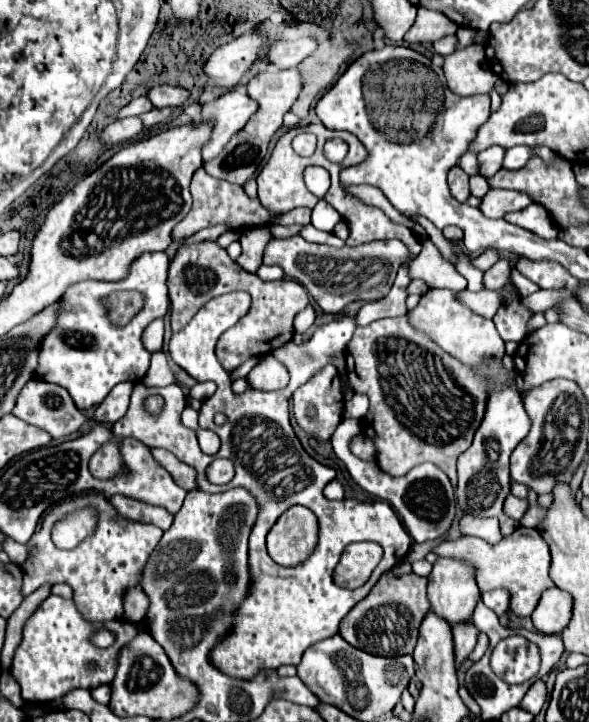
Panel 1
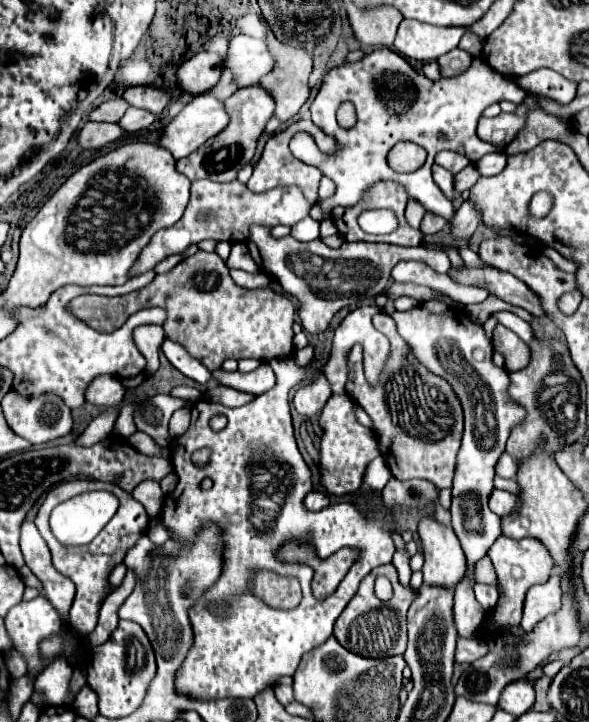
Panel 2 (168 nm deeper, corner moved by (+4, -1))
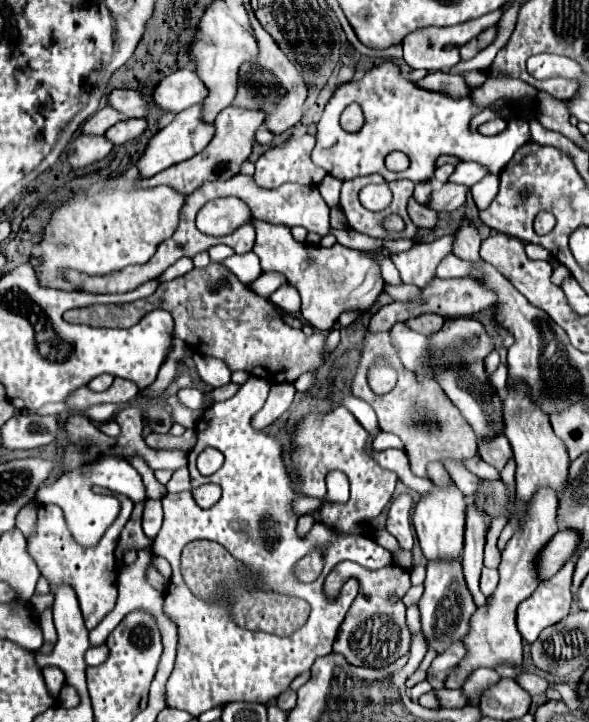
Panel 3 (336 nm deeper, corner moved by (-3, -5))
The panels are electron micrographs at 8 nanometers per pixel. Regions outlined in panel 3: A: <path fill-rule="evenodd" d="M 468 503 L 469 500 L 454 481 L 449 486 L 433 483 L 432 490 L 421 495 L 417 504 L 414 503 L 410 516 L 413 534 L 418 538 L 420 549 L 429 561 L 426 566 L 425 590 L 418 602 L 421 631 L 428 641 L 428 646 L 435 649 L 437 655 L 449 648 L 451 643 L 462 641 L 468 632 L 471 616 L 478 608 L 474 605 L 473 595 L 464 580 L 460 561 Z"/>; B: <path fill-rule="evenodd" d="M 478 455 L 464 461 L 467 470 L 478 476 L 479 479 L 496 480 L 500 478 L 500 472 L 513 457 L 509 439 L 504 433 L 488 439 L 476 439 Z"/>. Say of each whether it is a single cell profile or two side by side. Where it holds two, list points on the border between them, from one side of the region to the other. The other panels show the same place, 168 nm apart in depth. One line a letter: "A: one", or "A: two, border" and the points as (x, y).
A: two, border (459, 557), (431, 559), (429, 561)
B: two, border (477, 455), (488, 463), (499, 472)

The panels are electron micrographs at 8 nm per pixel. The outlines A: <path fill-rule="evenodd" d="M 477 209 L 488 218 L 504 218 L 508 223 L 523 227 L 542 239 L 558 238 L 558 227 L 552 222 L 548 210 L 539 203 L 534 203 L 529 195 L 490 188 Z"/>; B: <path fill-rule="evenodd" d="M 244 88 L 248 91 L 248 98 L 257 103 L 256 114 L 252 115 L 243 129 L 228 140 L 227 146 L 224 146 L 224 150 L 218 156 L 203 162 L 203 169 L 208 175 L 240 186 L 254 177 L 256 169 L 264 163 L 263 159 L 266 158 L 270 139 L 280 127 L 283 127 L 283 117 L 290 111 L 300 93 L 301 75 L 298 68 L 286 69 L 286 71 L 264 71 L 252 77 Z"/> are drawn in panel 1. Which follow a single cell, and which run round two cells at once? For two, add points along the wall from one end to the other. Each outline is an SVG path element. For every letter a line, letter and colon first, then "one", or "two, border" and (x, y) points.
A: two, border (532, 202), (520, 209), (508, 212), (504, 217)
B: one

